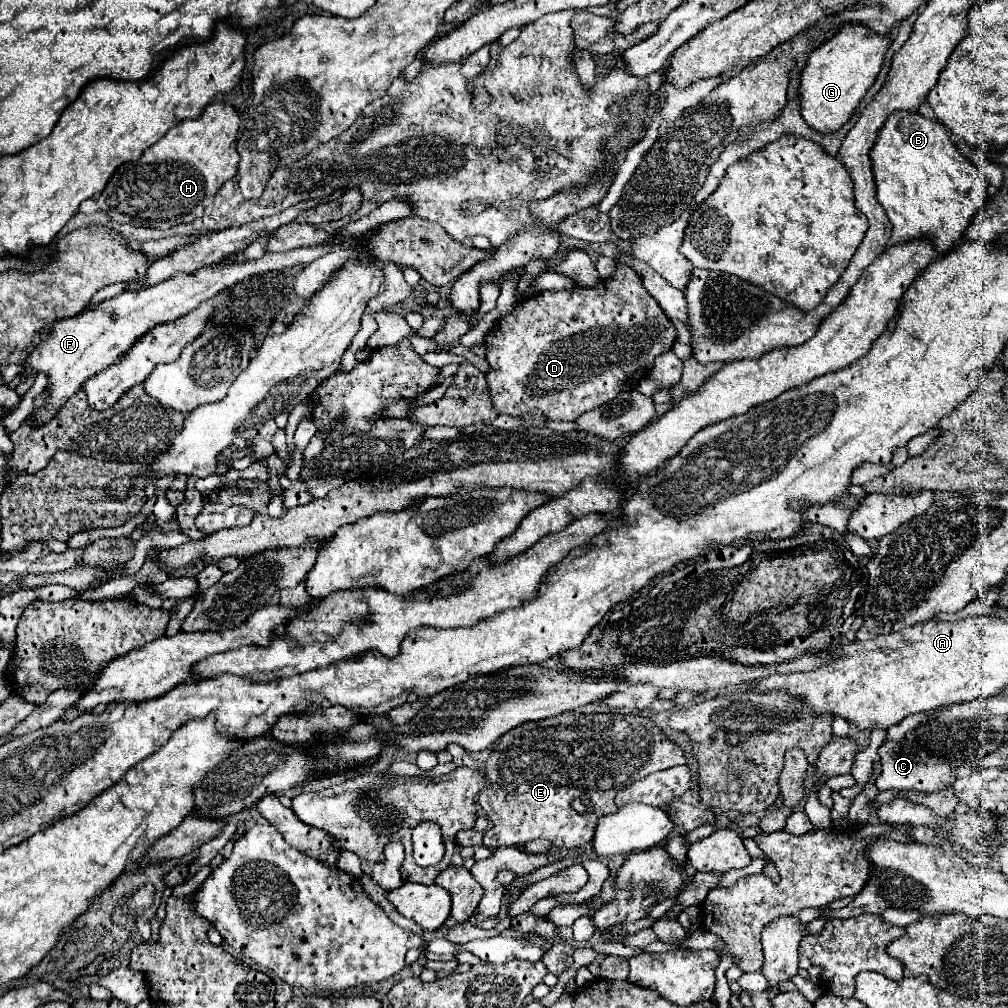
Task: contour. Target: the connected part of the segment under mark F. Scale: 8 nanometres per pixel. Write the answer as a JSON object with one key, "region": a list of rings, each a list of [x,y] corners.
{"region":[[[303,248],[293,250],[285,254],[267,252],[259,260],[245,260],[245,262],[233,262],[229,258],[223,258],[219,264],[199,268],[193,274],[175,274],[169,280],[163,280],[155,286],[141,288],[141,290],[125,290],[123,294],[115,298],[101,300],[97,304],[89,304],[83,312],[79,312],[73,318],[59,320],[51,332],[49,338],[43,340],[33,354],[23,362],[25,366],[31,366],[35,374],[47,376],[47,400],[39,410],[33,410],[33,414],[27,418],[31,426],[43,426],[55,418],[55,414],[61,410],[61,406],[81,388],[81,384],[111,364],[117,364],[121,356],[151,328],[157,324],[173,322],[179,316],[185,316],[193,308],[197,308],[201,302],[217,296],[221,290],[245,280],[253,274],[263,274],[269,270],[285,270],[297,264],[309,264],[317,260],[319,256],[331,252],[331,248]]]}

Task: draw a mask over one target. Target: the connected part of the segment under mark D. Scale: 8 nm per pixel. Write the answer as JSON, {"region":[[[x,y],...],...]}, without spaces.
{"region":[[[617,264],[615,276],[601,280],[593,288],[577,286],[573,290],[541,292],[519,302],[511,314],[493,324],[485,338],[487,362],[491,366],[485,378],[493,408],[499,414],[525,416],[541,412],[547,420],[573,422],[581,412],[593,410],[621,392],[635,390],[653,366],[653,360],[671,350],[673,342],[675,328],[661,306],[641,286],[639,274],[625,264]]]}

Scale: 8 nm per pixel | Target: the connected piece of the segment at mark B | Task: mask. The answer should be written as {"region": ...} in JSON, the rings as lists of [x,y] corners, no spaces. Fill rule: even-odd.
{"region":[[[893,112],[871,152],[877,200],[885,208],[893,234],[889,244],[929,238],[939,254],[947,254],[965,234],[973,214],[985,204],[989,182],[949,140],[949,130],[921,114]]]}

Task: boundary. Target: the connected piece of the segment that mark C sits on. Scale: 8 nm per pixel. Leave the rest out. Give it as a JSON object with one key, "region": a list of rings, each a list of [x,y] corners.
{"region":[[[913,738],[901,742],[885,742],[879,748],[879,756],[883,762],[883,774],[877,778],[879,790],[919,790],[919,792],[935,792],[953,784],[953,768],[945,760],[933,760],[925,748]]]}

